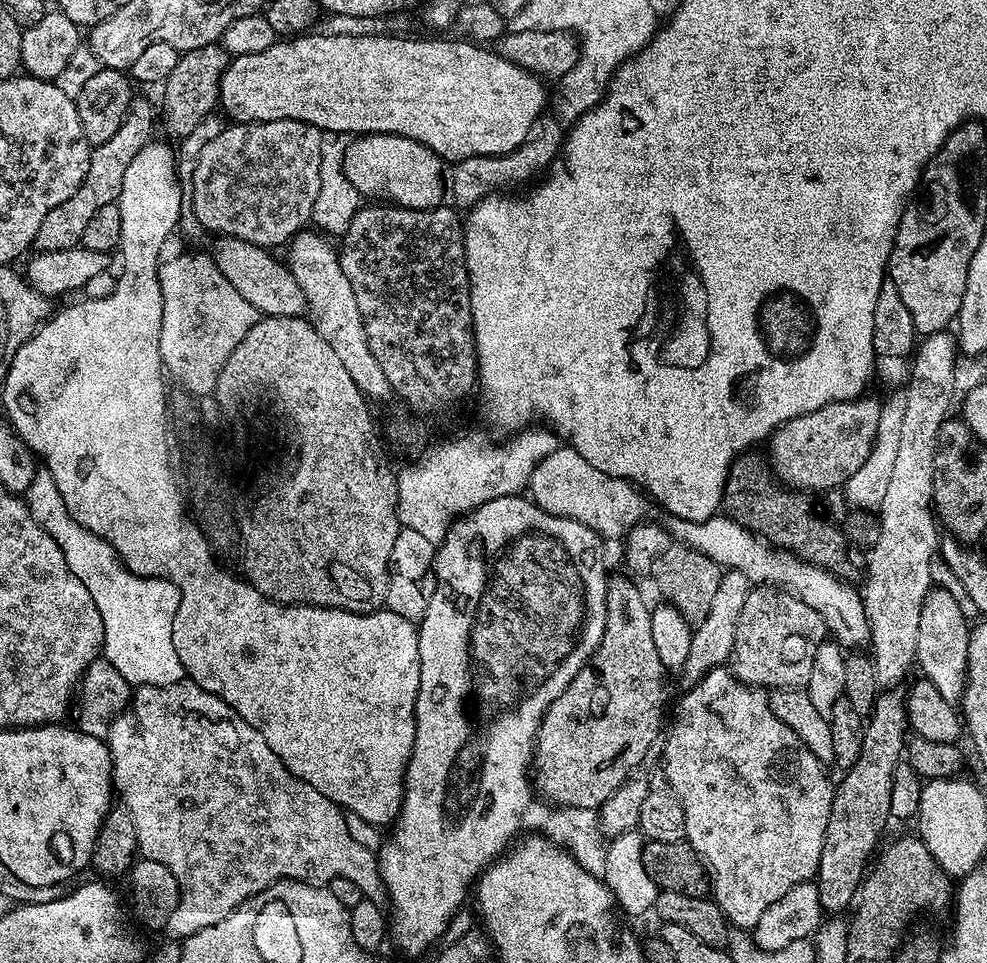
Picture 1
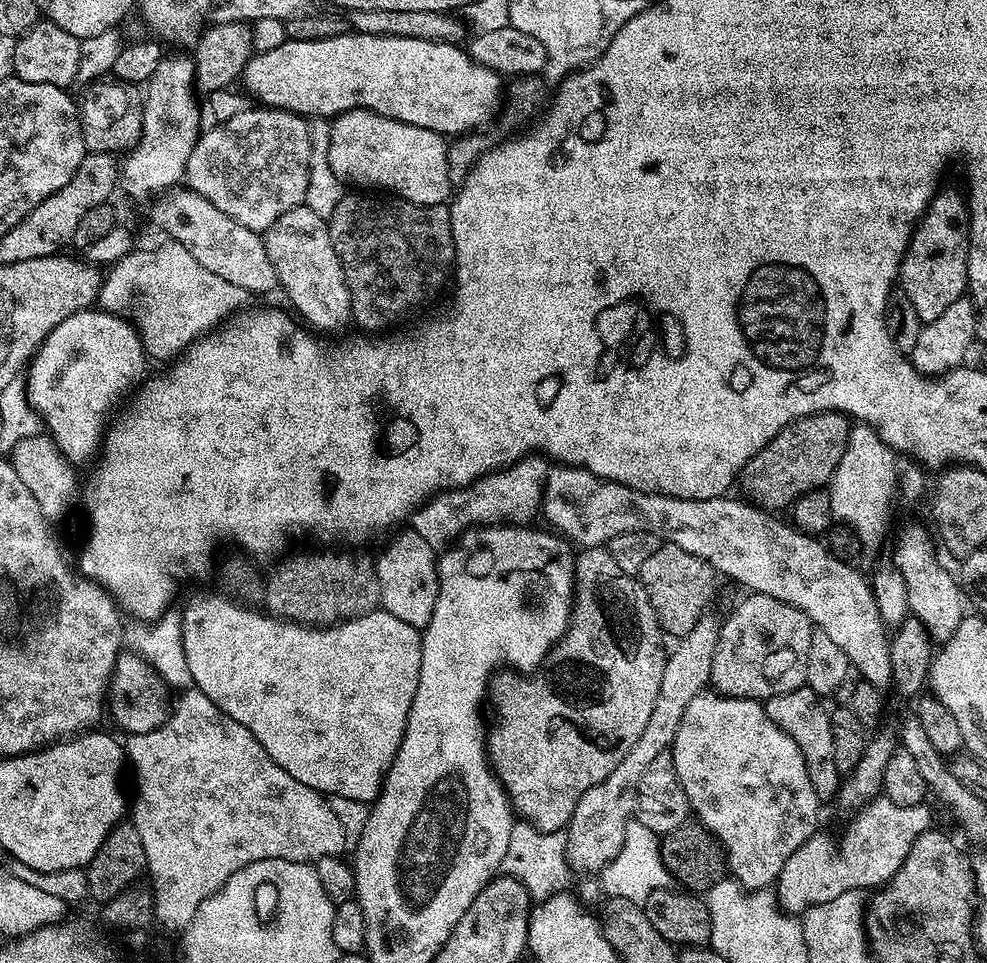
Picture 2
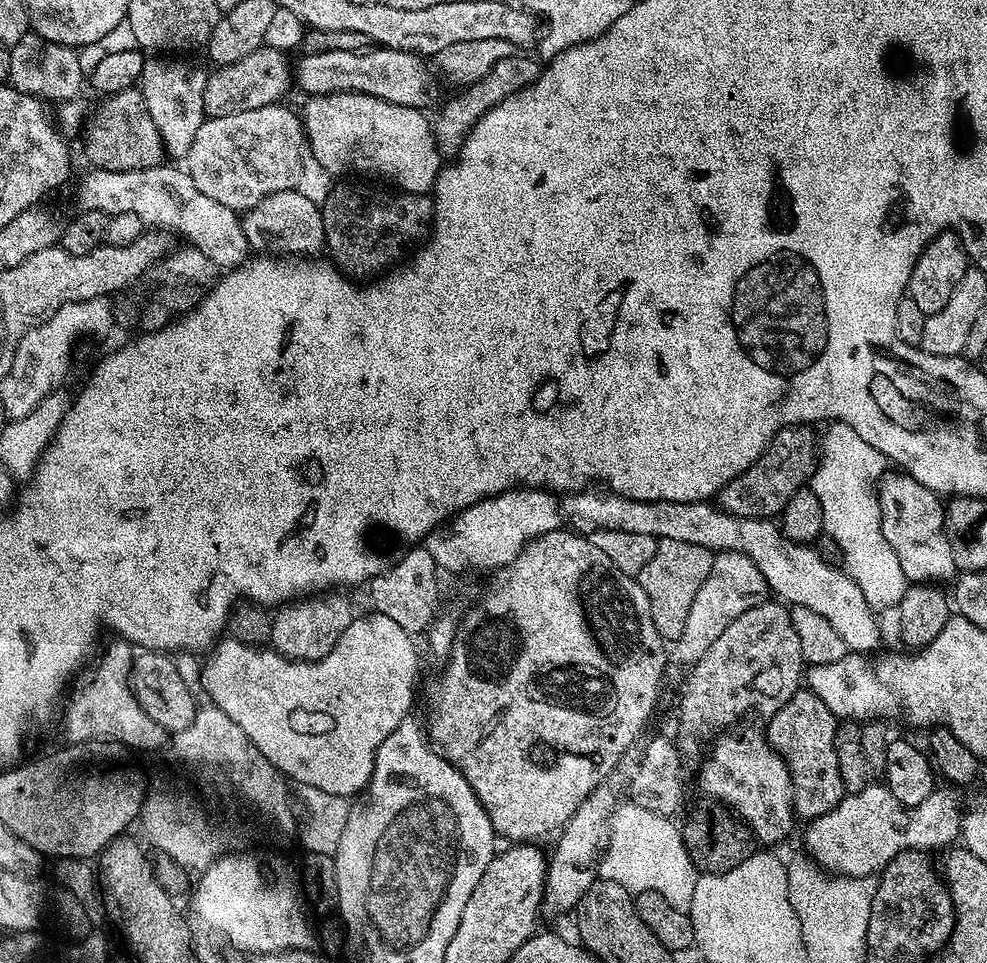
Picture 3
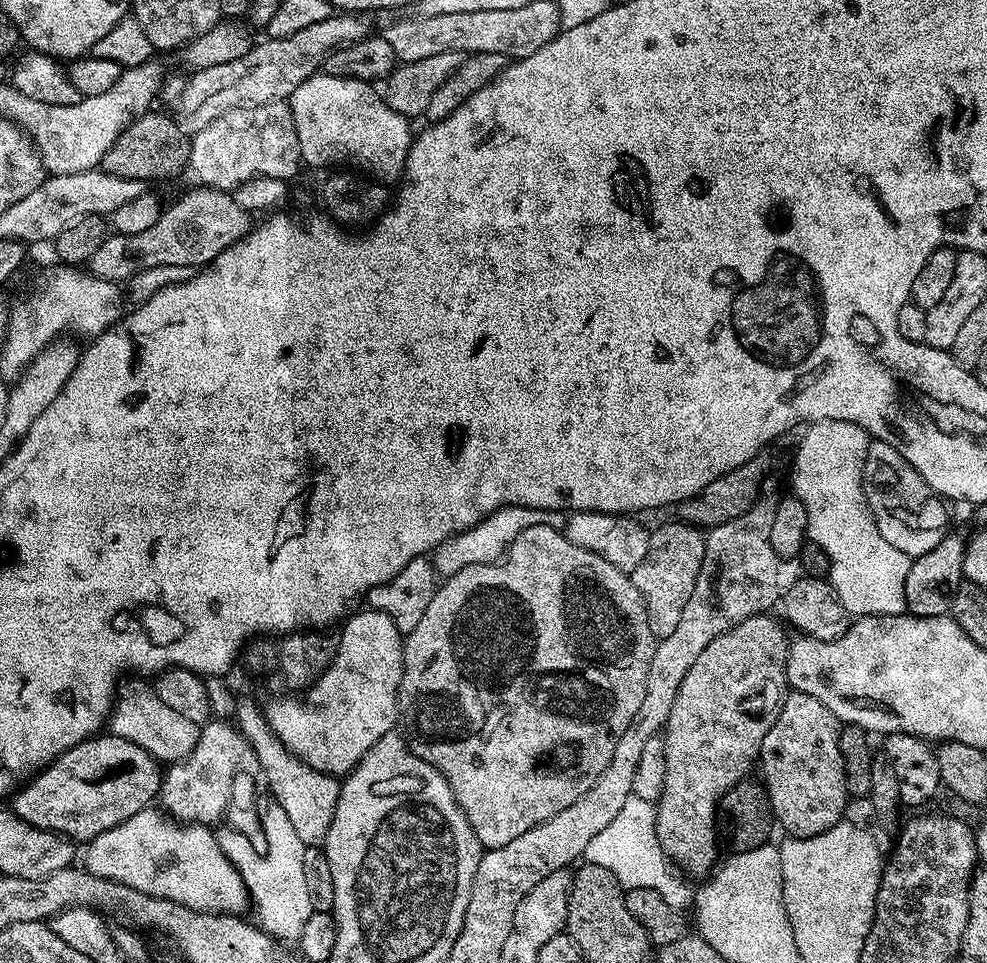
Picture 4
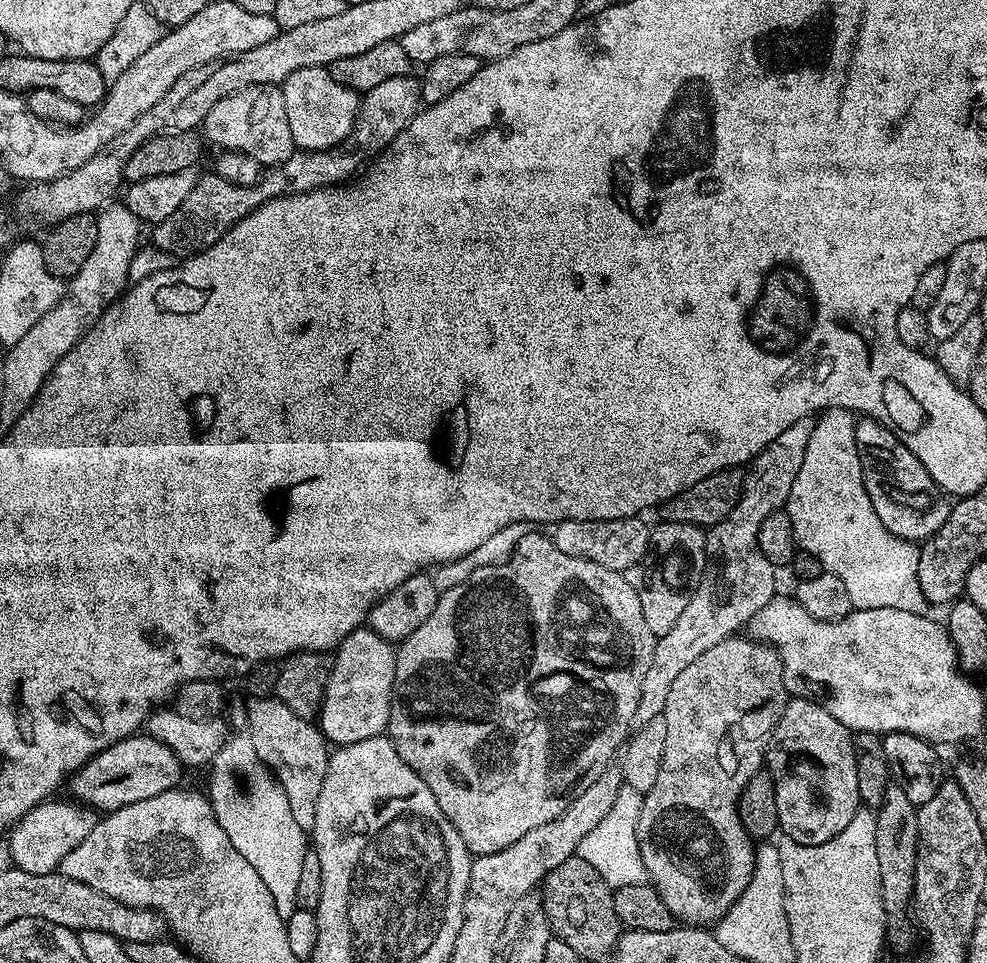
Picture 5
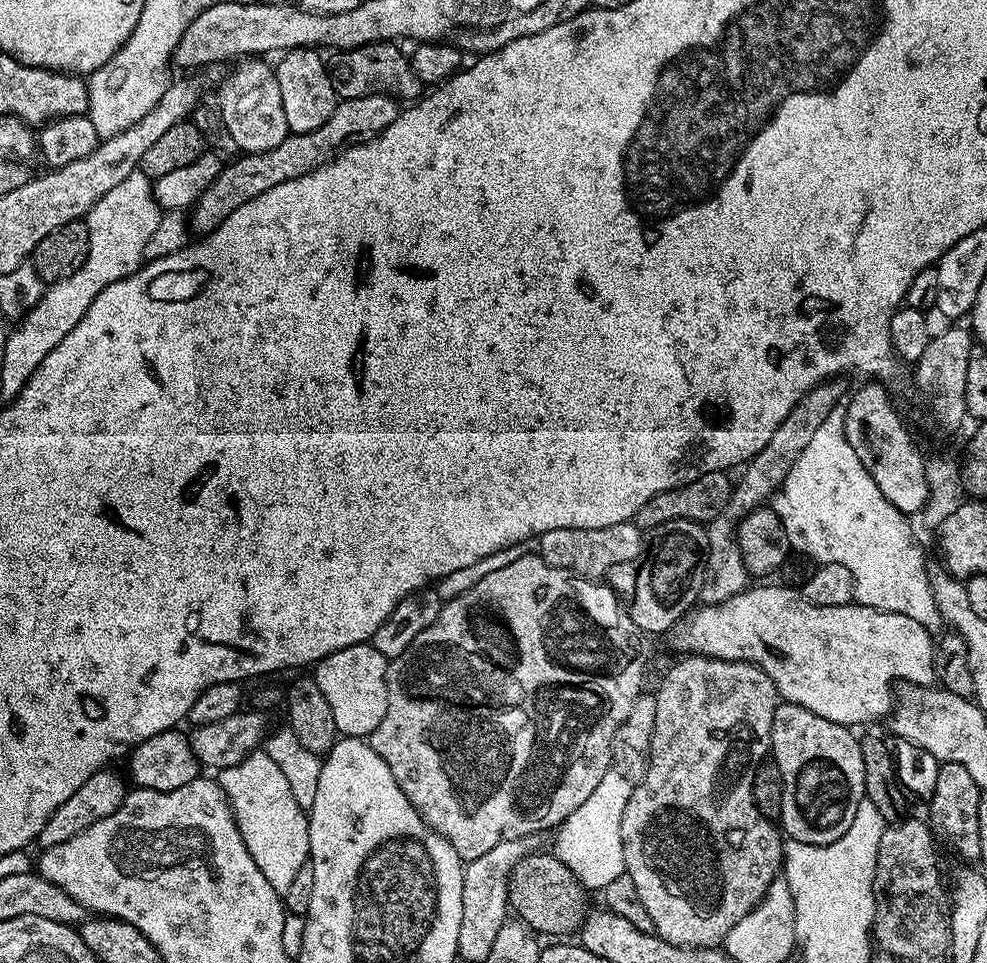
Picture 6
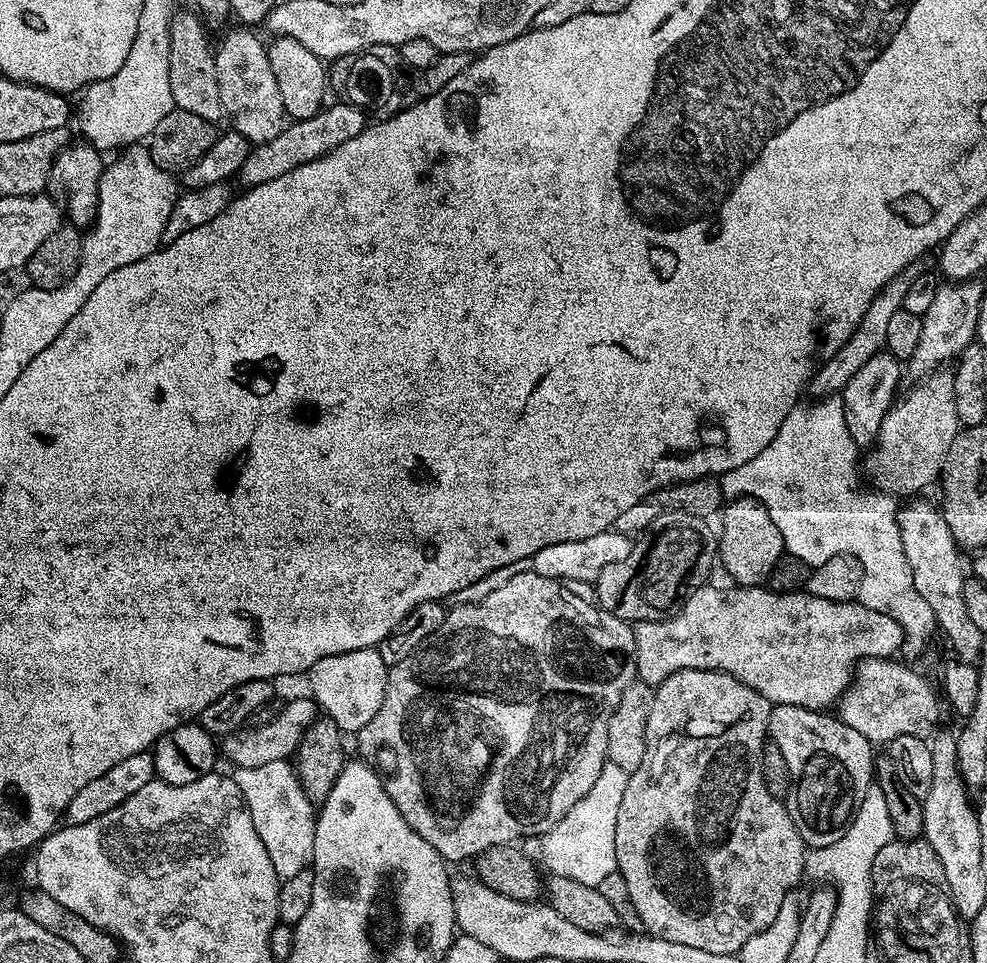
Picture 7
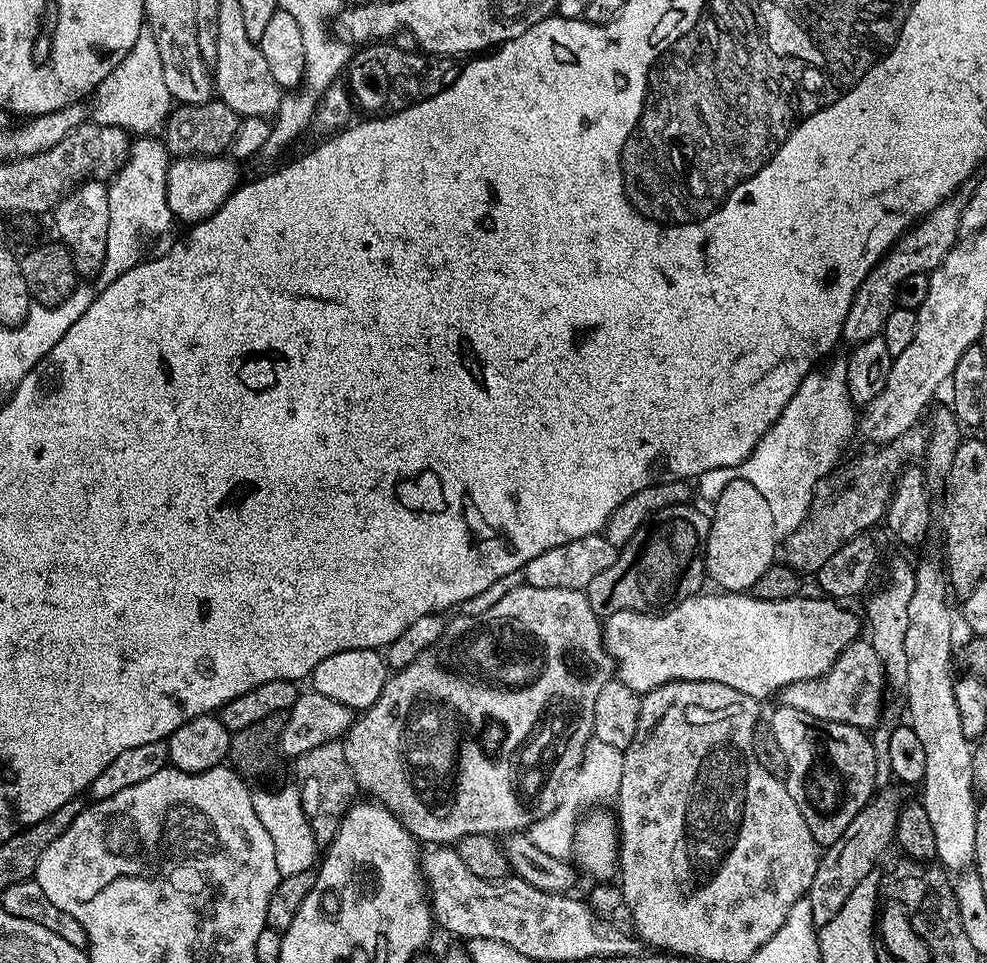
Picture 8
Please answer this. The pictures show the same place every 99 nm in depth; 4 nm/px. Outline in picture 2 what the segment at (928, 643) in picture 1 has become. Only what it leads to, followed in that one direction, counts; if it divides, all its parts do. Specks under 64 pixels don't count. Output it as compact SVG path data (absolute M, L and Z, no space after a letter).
M908 528L905 530L900 541L896 544L894 568L906 582L909 613L915 620L922 622L922 626L928 631L933 641L949 640L954 634L954 630L958 630L958 626L965 618L964 600L966 604L966 596L957 577L953 573L951 576L940 565L940 560L936 557L931 542L928 541L926 529Z

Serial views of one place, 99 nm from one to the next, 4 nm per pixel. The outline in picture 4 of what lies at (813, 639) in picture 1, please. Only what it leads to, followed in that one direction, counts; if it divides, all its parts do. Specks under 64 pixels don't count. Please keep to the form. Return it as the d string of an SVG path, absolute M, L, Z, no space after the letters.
M772 614L751 616L746 618L746 622L738 622L738 626L726 630L726 634L714 638L714 642L710 642L710 646L706 646L706 650L702 650L702 654L698 654L694 666L690 666L690 670L686 670L686 678L682 678L682 686L678 686L678 698L674 698L674 707L670 709L670 718L662 733L664 745L666 746L666 782L659 801L655 805L656 834L658 842L669 861L679 865L689 877L700 876L699 878L704 878L713 871L712 832L714 836L714 825L717 823L716 809L720 799L751 773L748 771L751 770L752 763L755 765L759 761L762 738L766 738L770 726L774 726L774 722L784 705L784 698L790 691L788 686L788 646L790 636L784 633L785 625L779 619L777 620L772 617Z

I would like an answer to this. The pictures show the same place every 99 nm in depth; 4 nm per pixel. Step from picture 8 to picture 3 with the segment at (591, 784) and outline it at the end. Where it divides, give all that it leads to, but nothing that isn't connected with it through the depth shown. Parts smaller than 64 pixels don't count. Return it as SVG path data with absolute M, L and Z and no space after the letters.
M632 801L617 805L608 829L608 843L601 855L597 875L618 883L633 895L656 892L676 909L687 911L700 875L684 846L679 825L671 817L651 813Z

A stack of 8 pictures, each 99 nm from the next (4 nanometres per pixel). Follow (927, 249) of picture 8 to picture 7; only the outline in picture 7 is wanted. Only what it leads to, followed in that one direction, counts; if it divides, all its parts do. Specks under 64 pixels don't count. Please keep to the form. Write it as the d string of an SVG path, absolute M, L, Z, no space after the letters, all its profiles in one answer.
M919 263L904 268L881 290L880 295L874 298L874 302L870 302L870 307L866 309L866 314L862 314L862 322L854 330L854 334L850 334L848 341L808 381L806 392L807 395L810 394L809 397L823 398L843 393L846 382L850 382L850 378L854 378L854 374L858 374L858 370L862 370L862 366L866 366L866 362L874 358L874 354L885 351L886 329L890 317L898 314L898 310L904 306L906 290L910 290L910 282L914 282L914 278L918 278L921 271Z

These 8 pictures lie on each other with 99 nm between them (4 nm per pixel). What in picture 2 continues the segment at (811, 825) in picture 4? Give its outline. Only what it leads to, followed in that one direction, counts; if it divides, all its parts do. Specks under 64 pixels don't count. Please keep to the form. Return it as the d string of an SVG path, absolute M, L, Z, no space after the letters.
M810 687L795 688L786 694L771 696L769 700L763 701L766 714L774 726L778 726L798 746L802 752L802 758L806 760L806 774L810 774L810 782L814 790L820 796L821 801L828 802L839 792L842 783L842 773L838 766L834 766L834 738L830 735L830 712L823 708L821 697L816 695L815 690Z

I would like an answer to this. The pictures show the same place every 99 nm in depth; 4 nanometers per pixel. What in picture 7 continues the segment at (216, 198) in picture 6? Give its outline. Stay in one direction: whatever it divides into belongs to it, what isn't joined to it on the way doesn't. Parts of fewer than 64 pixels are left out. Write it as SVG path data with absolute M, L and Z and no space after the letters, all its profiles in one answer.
M347 102L335 103L321 107L318 114L305 120L292 120L272 141L255 145L238 173L238 180L244 183L243 187L250 189L262 182L274 182L274 178L282 178L282 174L290 174L298 170L298 166L306 166L306 162L314 162L314 158L330 154L338 146L342 146L342 142L361 132L366 126L364 109Z

